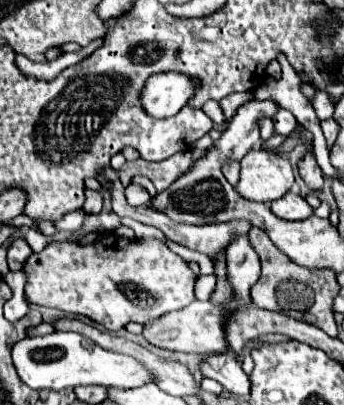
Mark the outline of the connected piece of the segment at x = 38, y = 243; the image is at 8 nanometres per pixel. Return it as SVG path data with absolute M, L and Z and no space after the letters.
M26 229L24 239L28 241L28 245L32 247L34 253L40 253L40 251L48 245L48 237L44 237L42 233L38 233L38 231L34 231L34 229Z

